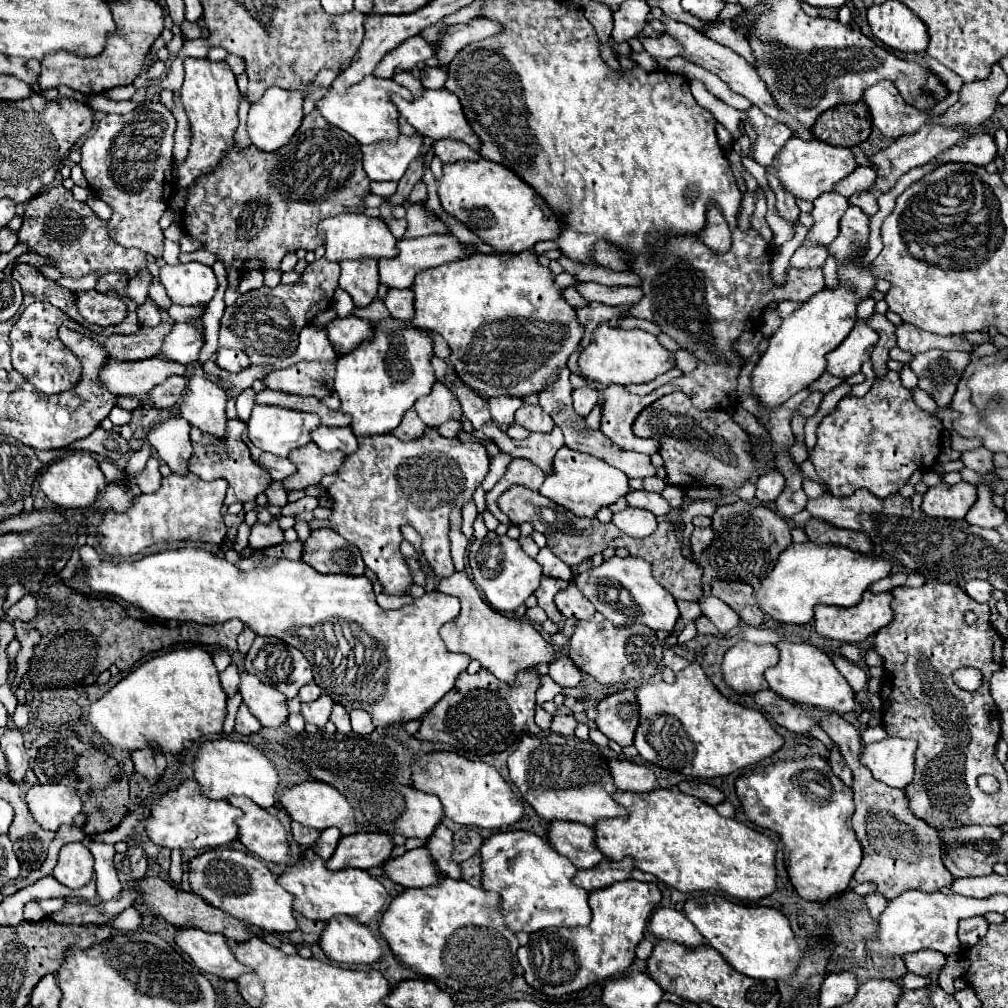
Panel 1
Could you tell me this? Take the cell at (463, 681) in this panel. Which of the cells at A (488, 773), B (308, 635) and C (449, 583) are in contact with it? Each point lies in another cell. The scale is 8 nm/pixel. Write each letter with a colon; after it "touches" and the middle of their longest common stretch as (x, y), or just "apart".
A: touches (465, 756)
B: touches (444, 695)
C: touches (503, 680)

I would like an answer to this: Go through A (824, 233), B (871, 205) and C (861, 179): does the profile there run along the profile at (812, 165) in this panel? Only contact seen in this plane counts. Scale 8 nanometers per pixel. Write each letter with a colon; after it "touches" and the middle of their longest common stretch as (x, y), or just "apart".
A: touches (822, 193)
B: apart
C: touches (844, 177)

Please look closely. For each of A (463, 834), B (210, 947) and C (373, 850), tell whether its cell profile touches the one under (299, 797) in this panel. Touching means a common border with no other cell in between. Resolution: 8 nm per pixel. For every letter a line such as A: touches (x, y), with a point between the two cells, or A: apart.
A: apart
B: apart
C: touches (350, 834)

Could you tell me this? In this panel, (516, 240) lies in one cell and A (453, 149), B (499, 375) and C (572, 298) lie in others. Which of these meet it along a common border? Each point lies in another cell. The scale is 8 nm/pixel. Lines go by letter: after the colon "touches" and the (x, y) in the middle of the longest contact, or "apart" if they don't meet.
A: touches (463, 160)
B: touches (516, 253)
C: apart

